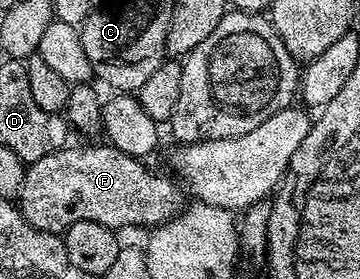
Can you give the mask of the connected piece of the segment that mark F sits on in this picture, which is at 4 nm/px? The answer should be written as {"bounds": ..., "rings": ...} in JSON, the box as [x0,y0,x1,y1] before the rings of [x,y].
{"bounds":[17,145,184,235],"rings":[[[68,145],[49,153],[49,157],[41,157],[41,161],[26,164],[17,196],[23,220],[48,235],[59,235],[77,221],[97,221],[97,225],[112,229],[154,229],[183,210],[184,188],[170,174],[158,175],[143,164],[146,162],[142,158],[121,153],[121,149],[110,145],[102,146]]]}

